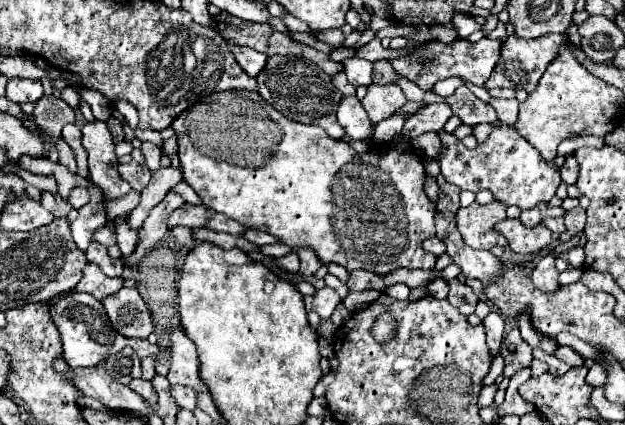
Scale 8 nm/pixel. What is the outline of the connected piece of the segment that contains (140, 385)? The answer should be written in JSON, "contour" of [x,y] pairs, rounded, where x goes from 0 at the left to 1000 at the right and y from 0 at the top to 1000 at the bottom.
{"contour":[[[210,894],[210,904],[206,904],[206,913],[213,918],[213,922],[219,922],[219,927],[226,927],[232,941],[238,941],[242,951],[248,951],[251,946],[251,922],[245,918],[245,908],[242,908],[242,899],[235,899],[235,894]]]}

